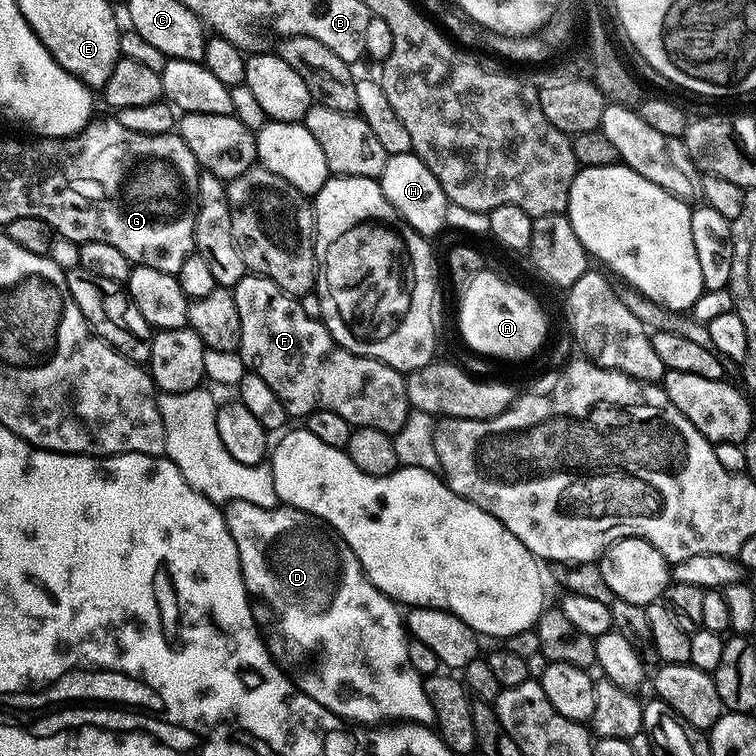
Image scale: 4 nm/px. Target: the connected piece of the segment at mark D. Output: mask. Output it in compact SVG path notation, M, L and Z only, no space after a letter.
M234 500L223 509L223 514L224 524L234 538L234 546L238 546L240 569L242 570L244 584L248 587L248 595L259 607L261 604L268 611L264 616L264 620L262 616L262 632L266 637L268 651L271 652L273 660L287 672L288 679L300 691L305 692L310 698L314 698L314 702L318 702L326 710L330 710L335 716L340 717L341 720L349 721L356 726L380 726L385 722L431 725L434 721L434 710L430 706L430 700L426 698L424 693L424 680L414 670L414 666L410 666L410 658L408 657L409 637L406 635L406 626L402 621L402 612L399 612L401 609L398 607L397 601L393 600L391 596L379 592L368 581L368 577L364 575L359 562L356 561L356 555L346 546L337 543L331 535L328 537L320 529L323 527L308 513L291 506L263 508L262 506L254 506L250 502Z

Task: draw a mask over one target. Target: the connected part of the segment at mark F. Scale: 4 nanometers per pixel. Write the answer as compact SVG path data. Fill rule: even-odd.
M246 274L231 289L234 306L238 310L240 323L240 347L238 349L245 369L254 371L282 402L289 417L307 418L311 412L334 410L342 414L346 422L358 428L373 428L389 434L398 433L406 426L410 413L408 403L408 381L405 373L386 366L386 362L375 360L370 354L359 356L359 351L340 343L330 334L325 321L306 314L297 297L284 292L270 278L259 274Z

